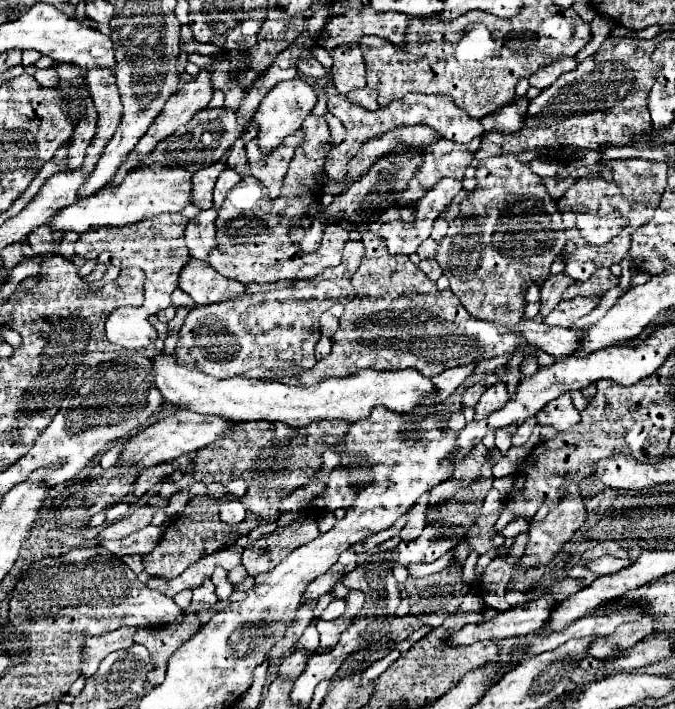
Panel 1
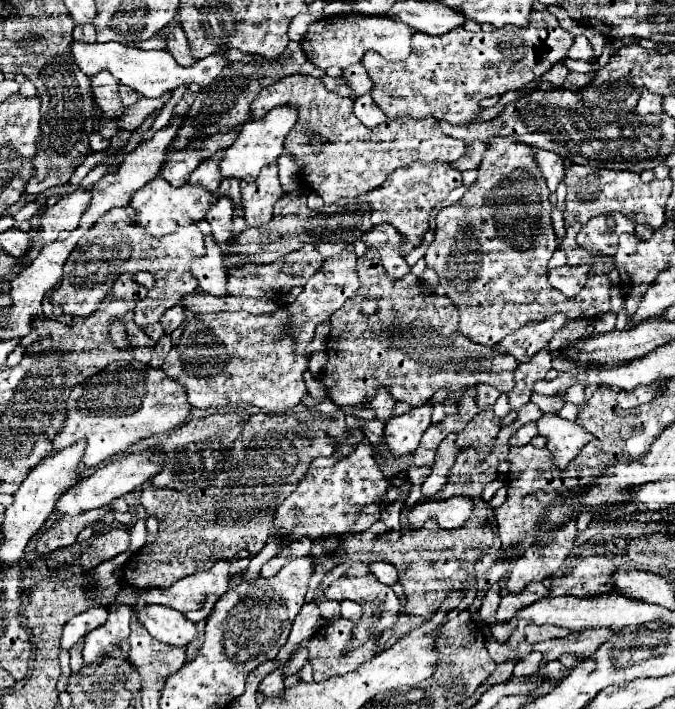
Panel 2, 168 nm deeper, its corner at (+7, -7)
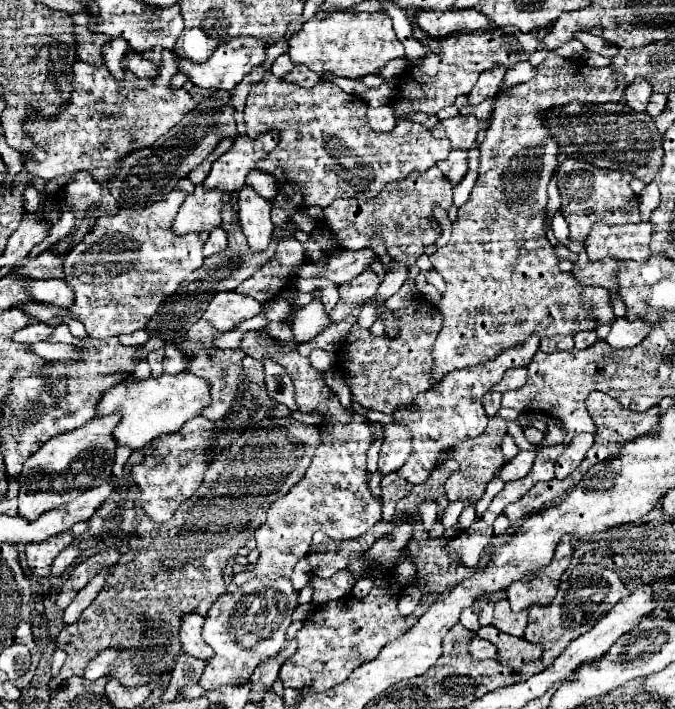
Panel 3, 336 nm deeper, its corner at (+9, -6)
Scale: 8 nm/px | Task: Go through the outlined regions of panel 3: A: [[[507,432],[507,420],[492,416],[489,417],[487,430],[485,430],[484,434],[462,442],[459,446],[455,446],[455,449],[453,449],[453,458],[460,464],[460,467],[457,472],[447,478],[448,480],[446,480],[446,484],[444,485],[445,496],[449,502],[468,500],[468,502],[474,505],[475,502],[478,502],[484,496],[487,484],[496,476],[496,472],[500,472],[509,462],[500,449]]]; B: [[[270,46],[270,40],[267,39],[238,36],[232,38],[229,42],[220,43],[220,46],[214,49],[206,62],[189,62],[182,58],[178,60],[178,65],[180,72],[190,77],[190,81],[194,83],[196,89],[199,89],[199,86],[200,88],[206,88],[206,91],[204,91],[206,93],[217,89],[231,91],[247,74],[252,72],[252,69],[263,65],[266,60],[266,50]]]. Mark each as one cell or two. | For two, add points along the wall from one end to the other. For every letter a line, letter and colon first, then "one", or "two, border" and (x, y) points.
A: one
B: one

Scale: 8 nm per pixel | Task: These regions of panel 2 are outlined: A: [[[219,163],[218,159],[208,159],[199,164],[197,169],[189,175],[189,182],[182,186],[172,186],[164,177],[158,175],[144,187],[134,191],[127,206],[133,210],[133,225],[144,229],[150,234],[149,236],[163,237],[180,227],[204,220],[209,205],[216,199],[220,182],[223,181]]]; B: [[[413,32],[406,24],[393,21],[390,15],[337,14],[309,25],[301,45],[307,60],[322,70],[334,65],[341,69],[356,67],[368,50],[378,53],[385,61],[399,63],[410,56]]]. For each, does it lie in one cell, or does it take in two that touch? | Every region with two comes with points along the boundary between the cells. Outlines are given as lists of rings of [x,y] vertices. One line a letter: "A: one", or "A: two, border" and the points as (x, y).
A: two, border (188, 183), (203, 186), (209, 192), (216, 194)
B: one

